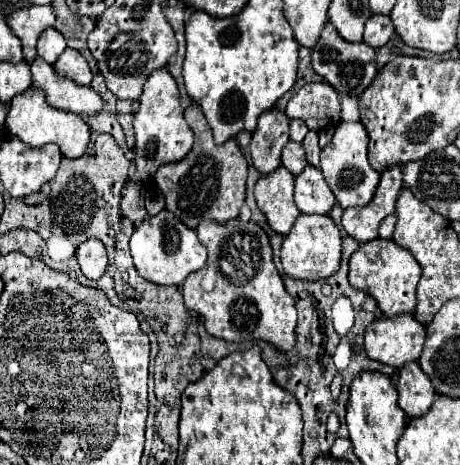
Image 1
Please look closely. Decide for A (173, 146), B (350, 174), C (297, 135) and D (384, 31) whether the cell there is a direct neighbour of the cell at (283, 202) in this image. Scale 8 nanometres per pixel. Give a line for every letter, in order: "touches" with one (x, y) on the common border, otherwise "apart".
A: apart
B: apart
C: apart
D: apart

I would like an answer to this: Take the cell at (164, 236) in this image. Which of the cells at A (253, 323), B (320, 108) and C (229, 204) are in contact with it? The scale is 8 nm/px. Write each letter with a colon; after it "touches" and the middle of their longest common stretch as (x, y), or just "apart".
A: touches (204, 262)
B: apart
C: touches (180, 219)

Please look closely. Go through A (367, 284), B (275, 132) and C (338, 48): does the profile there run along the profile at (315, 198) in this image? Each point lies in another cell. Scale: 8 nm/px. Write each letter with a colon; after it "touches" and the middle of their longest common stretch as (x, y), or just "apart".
A: apart
B: apart
C: apart

